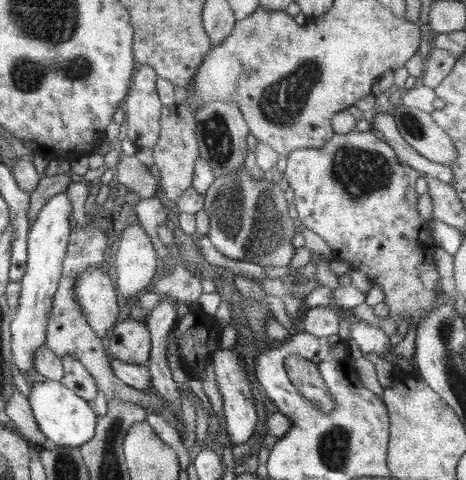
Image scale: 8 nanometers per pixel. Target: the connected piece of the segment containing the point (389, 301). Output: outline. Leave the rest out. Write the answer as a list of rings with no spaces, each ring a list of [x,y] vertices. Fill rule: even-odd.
[[[357,129],[348,134],[334,133],[334,136],[320,148],[300,148],[292,151],[287,156],[287,165],[284,172],[288,179],[290,200],[294,203],[293,215],[300,218],[300,222],[308,230],[311,230],[311,233],[315,232],[324,239],[324,242],[331,248],[335,259],[348,263],[351,269],[360,270],[360,272],[364,272],[364,274],[372,278],[374,284],[384,291],[384,302],[388,305],[389,315],[397,323],[408,322],[412,328],[417,328],[421,316],[425,316],[425,312],[431,310],[437,304],[437,292],[435,290],[441,286],[440,274],[436,267],[436,256],[434,256],[439,246],[435,243],[435,238],[431,231],[432,219],[425,221],[418,213],[419,194],[415,189],[415,184],[420,177],[419,172],[411,166],[400,162],[394,149],[386,141],[382,141],[370,131],[362,132]]]

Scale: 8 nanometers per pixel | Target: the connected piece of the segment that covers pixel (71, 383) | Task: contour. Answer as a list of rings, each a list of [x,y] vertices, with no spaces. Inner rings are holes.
[[[70,355],[63,356],[61,361],[64,374],[60,382],[80,398],[93,401],[96,398],[97,384],[86,367],[76,357]]]

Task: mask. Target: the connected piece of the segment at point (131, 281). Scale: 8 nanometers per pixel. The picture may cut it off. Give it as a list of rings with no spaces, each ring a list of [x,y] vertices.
[[[132,224],[124,228],[115,265],[118,292],[124,294],[127,300],[146,292],[156,274],[158,260],[155,244],[142,225]]]

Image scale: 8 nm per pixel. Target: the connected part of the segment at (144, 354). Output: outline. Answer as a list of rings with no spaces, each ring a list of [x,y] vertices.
[[[125,319],[114,325],[109,336],[108,350],[113,358],[128,364],[149,364],[151,336],[143,321]]]

